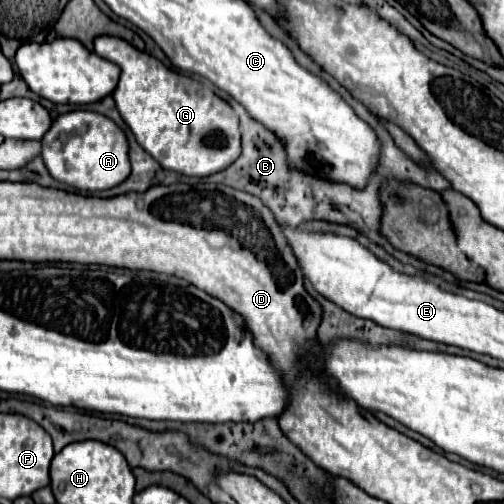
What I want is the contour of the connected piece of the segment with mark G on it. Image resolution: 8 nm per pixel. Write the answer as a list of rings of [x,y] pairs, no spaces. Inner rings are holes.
[[[97,37],[95,53],[121,67],[121,79],[113,91],[117,109],[139,145],[147,149],[163,169],[207,177],[227,169],[239,157],[239,117],[231,105],[209,87],[171,71],[159,59],[135,49],[121,37]]]

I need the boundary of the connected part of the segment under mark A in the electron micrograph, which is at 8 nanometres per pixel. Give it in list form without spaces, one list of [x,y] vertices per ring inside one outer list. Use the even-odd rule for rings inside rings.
[[[71,111],[59,115],[43,137],[41,157],[49,173],[79,191],[103,191],[119,185],[131,173],[129,143],[125,133],[105,115],[93,111]]]

